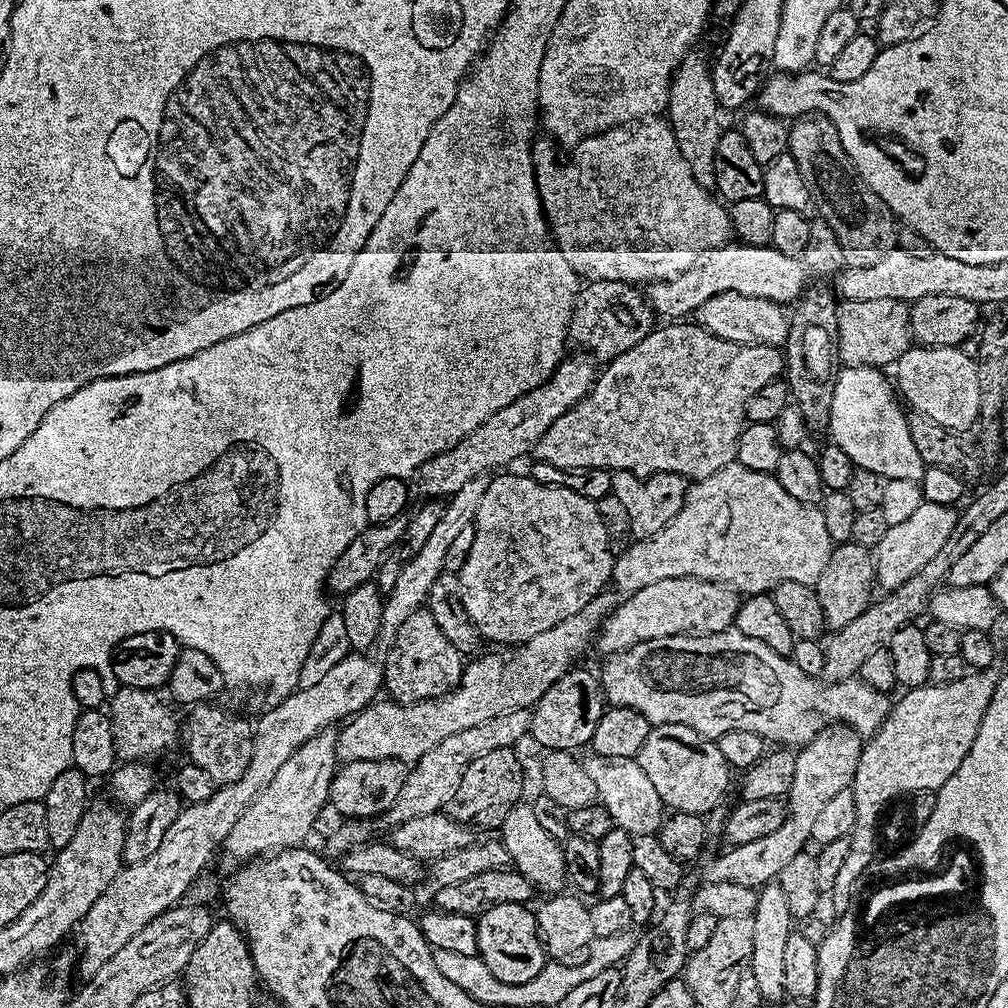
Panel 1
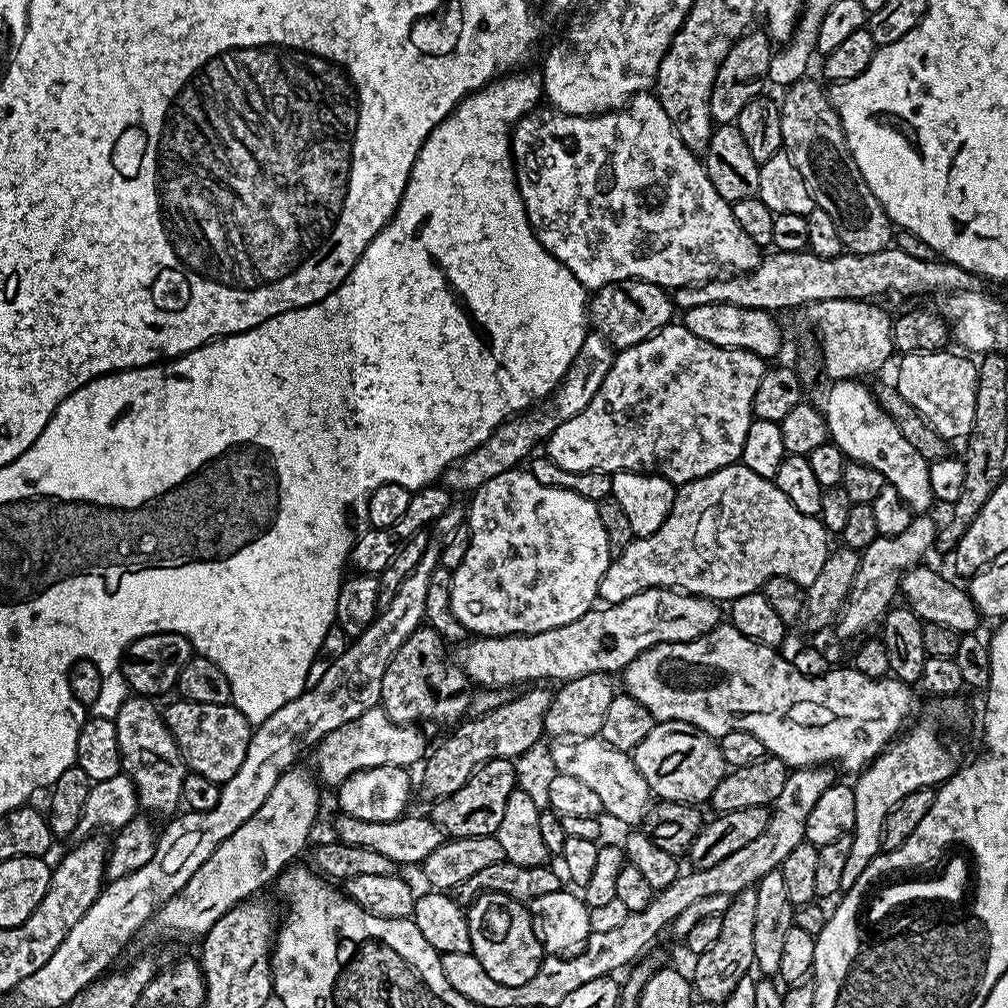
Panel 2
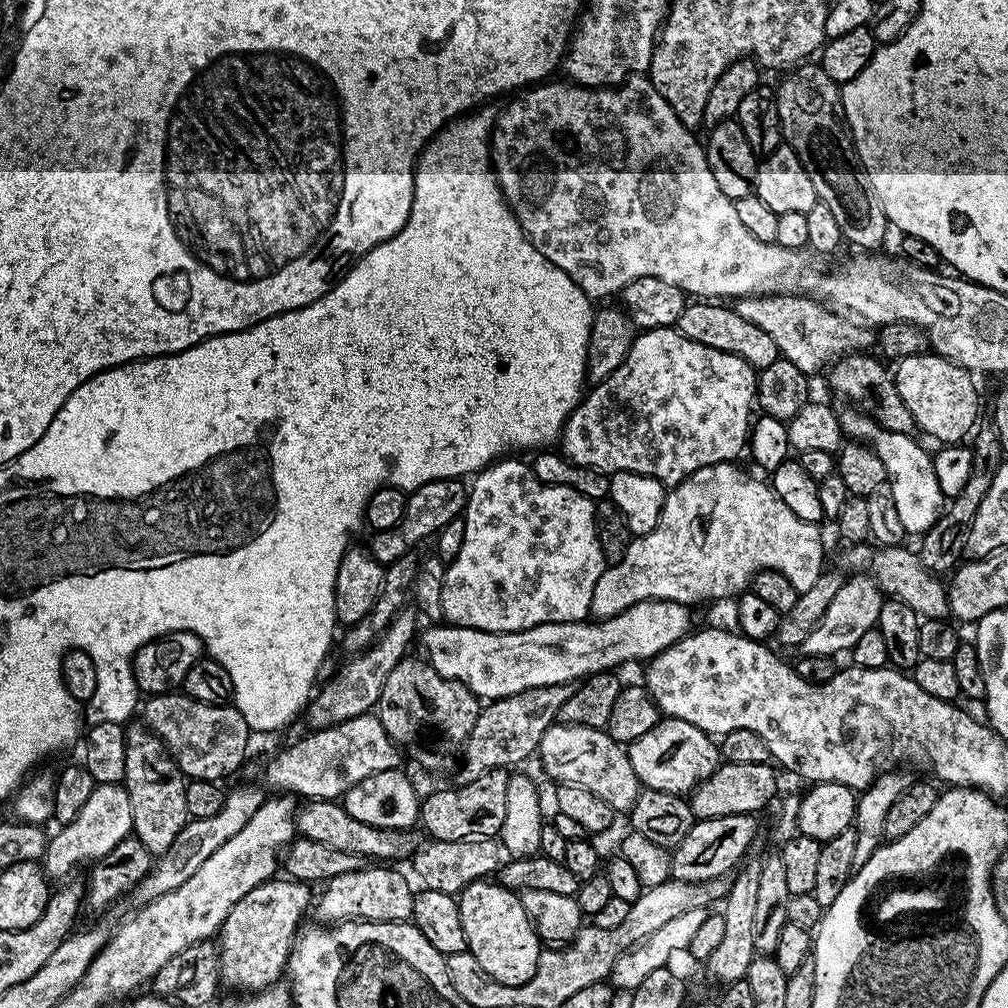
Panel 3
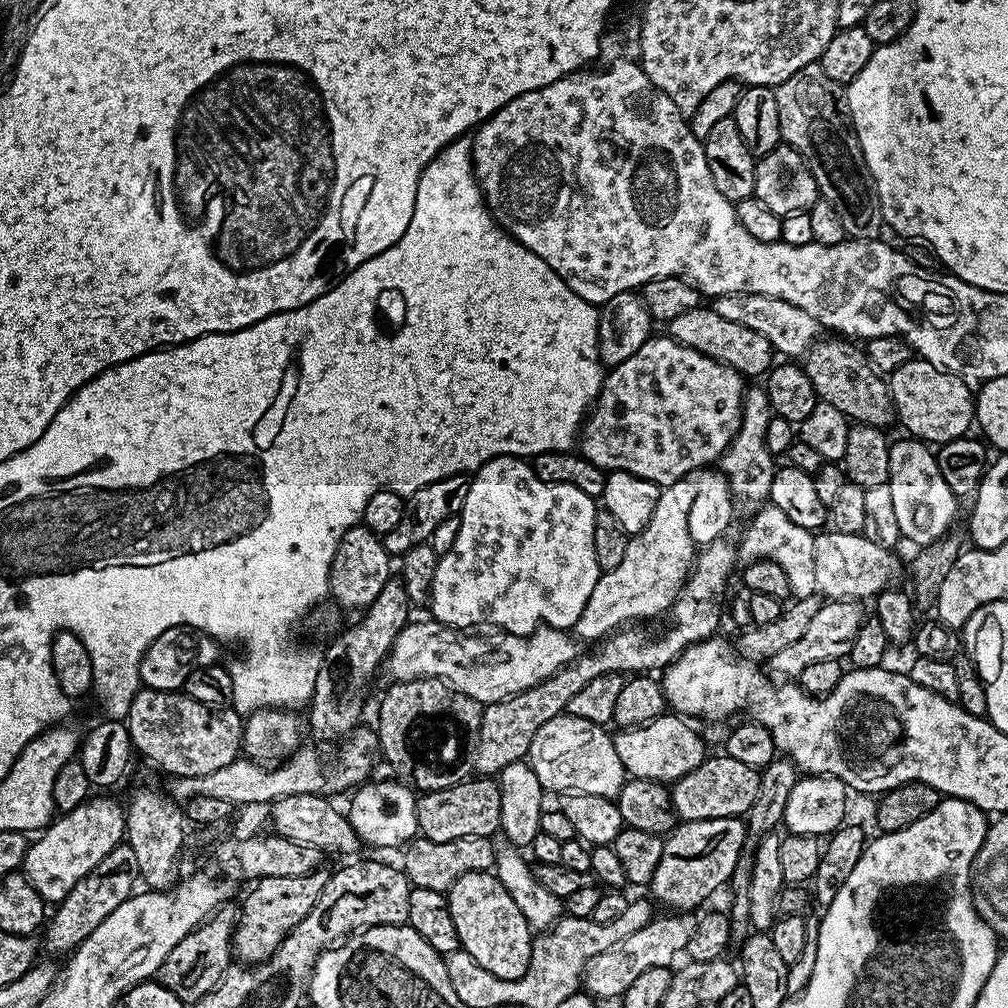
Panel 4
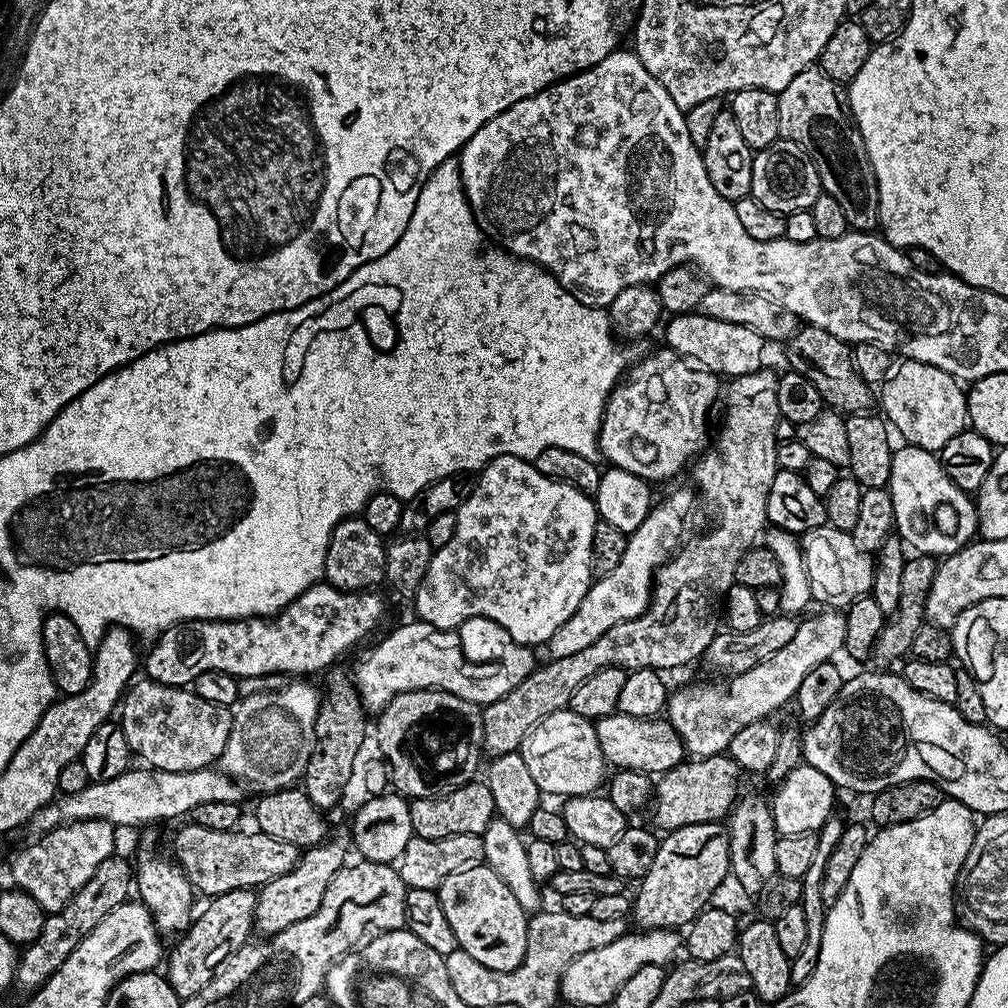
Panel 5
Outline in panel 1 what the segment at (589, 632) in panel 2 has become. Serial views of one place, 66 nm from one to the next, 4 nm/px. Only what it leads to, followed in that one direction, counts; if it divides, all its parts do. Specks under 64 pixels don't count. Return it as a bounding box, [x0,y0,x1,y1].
[594,576,741,658]

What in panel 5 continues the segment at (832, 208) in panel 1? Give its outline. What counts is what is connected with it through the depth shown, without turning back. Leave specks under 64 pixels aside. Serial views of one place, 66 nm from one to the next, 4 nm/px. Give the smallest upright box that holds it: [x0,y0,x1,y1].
[778,66,880,232]

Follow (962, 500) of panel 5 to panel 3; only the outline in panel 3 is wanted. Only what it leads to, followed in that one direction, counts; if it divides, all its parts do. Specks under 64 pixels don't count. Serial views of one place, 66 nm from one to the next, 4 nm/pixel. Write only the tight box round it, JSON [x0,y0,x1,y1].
[839,411,946,534]

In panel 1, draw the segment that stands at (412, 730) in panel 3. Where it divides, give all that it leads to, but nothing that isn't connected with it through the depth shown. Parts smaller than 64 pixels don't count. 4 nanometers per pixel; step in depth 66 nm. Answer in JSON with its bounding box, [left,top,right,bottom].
[382,607,465,704]

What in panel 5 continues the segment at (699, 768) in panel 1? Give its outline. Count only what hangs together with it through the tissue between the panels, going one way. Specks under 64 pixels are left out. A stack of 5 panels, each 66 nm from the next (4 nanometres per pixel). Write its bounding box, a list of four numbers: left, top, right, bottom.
[595,714,686,774]

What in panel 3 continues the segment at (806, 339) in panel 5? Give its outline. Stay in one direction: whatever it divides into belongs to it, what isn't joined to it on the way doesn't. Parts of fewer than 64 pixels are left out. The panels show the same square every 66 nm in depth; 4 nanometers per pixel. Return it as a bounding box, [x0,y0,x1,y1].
[827,354,917,436]

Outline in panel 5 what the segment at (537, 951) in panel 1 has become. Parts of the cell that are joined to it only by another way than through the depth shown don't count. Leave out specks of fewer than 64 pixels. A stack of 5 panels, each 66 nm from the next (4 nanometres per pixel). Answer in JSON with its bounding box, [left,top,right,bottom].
[438,863,530,972]

